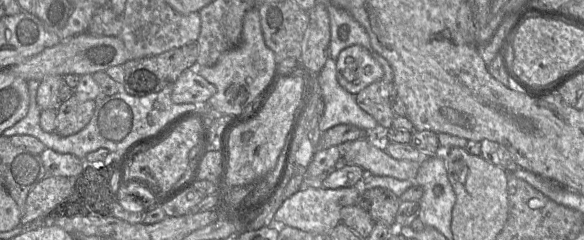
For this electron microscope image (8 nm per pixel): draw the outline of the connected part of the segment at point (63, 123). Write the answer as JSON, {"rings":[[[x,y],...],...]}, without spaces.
{"rings":[[[74,94],[61,102],[59,108],[56,110],[56,133],[60,136],[71,136],[83,128],[90,122],[94,109],[95,101],[79,101]]]}

